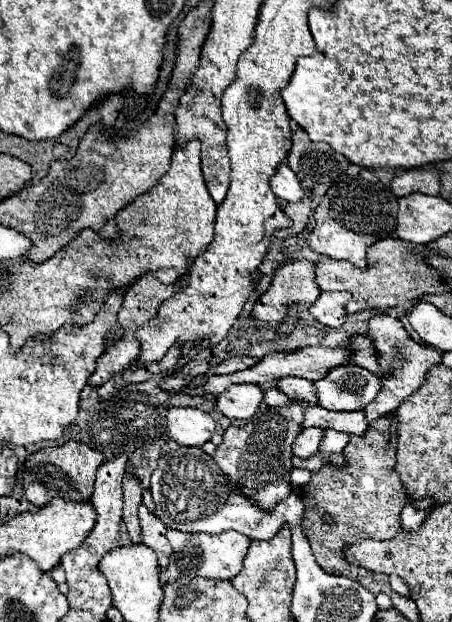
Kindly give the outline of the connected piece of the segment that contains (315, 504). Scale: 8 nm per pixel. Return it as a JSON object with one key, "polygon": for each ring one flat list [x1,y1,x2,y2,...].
{"polygon":[[393,414,381,416,369,426,369,430,363,436,351,436,349,444,343,450,343,454,347,458,345,468,325,466,321,470,315,470,311,474,311,482,307,486,303,486,301,492,299,492,299,496,305,504,303,528,305,528,305,536,309,538,309,544,311,544,311,550,313,550,313,556,315,556,317,564,329,574,345,576,345,578,351,578,351,580,359,582,363,588,367,588,375,596,379,592,385,592,389,596,397,596,389,586,389,576,365,572,365,568,353,568,353,566,345,564,343,550,347,546,351,546,353,542,357,544,357,542,363,542,367,538,371,538,371,540,389,540,389,538,397,536,397,532,401,530,399,514,401,514,403,504,407,502,407,496,405,496,403,484,401,484,401,480,397,476,397,470,395,470,395,448,397,448,397,420,395,420]]}

